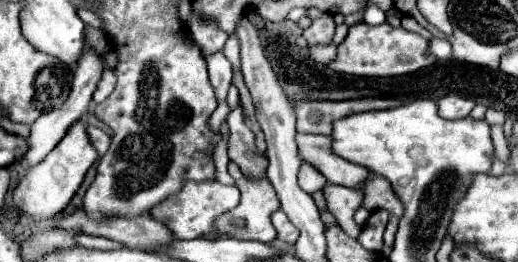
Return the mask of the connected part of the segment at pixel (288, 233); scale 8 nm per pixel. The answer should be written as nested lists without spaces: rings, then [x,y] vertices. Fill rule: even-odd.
[[[281,208],[271,216],[271,222],[273,222],[275,230],[277,230],[277,238],[279,238],[279,240],[283,240],[283,242],[287,242],[287,244],[291,244],[291,246],[297,242],[299,230],[289,222],[287,214],[285,214]]]

